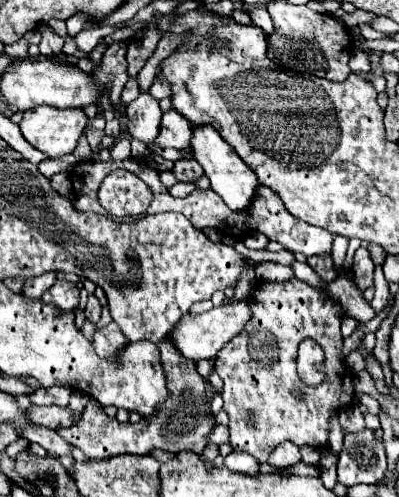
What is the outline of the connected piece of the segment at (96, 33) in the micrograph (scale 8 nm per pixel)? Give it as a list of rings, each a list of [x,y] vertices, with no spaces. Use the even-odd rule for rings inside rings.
[[[109,25],[97,27],[97,29],[83,29],[83,31],[75,37],[75,45],[77,45],[77,49],[79,49],[81,53],[89,55],[89,53],[97,47],[97,43],[99,43],[103,37],[107,37],[109,33],[113,33],[113,31],[115,31],[115,29],[109,27]]]

